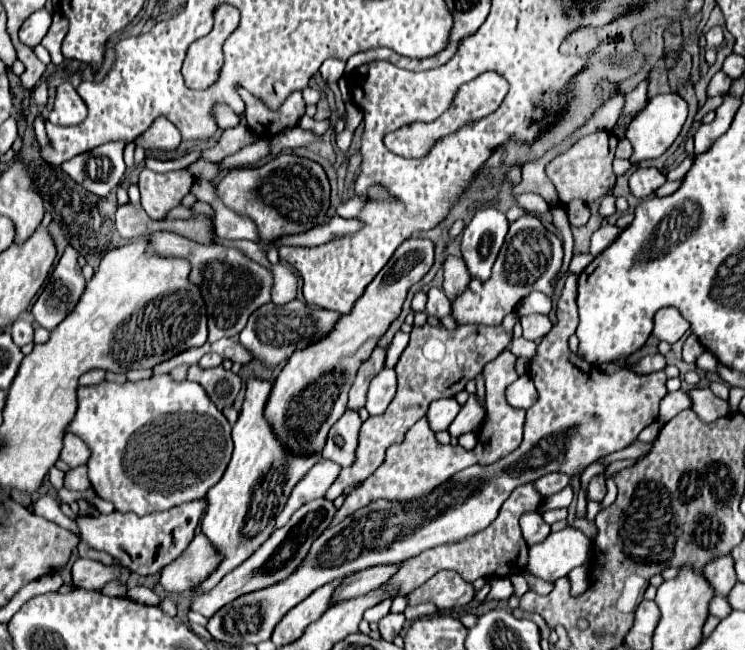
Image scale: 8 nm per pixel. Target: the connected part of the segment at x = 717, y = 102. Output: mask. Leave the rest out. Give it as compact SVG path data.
M716 95L716 97L708 97L708 101L704 103L704 107L696 113L696 119L694 119L694 123L698 123L698 121L702 121L702 115L704 113L708 113L708 111L716 111L720 105L722 105L722 101L724 101L724 97L726 95Z

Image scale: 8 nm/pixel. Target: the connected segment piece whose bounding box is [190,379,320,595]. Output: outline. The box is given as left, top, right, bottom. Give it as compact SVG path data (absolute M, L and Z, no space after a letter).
M252 379L246 383L246 399L232 429L234 453L222 479L208 491L208 507L200 525L202 533L222 555L222 563L218 563L212 575L190 589L192 595L198 591L210 591L210 587L214 587L228 571L244 563L272 535L272 531L276 529L276 517L286 505L290 491L320 459L320 455L312 455L306 459L294 457L278 443L268 421L264 419L264 405L270 389L272 383L268 381Z

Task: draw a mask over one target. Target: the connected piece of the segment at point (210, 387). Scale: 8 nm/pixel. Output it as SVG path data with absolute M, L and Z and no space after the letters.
M192 365L186 379L200 383L220 411L230 407L242 389L242 377L238 373L226 371L224 367L200 369L198 365Z

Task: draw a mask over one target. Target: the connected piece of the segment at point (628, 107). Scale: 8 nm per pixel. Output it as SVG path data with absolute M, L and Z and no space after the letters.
M646 77L634 91L628 93L628 97L626 97L626 105L624 105L620 117L630 115L630 113L636 113L636 111L640 111L640 109L644 107L644 99L646 99L646 91L648 91L648 81L650 81L650 77Z

